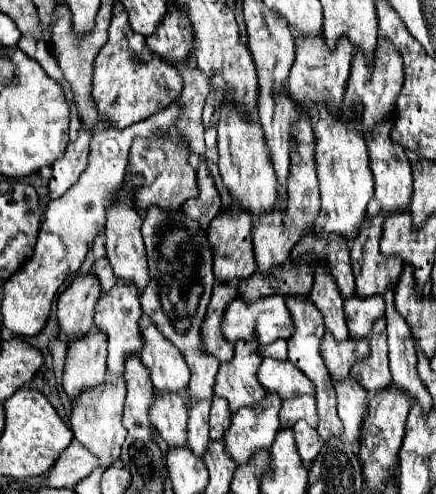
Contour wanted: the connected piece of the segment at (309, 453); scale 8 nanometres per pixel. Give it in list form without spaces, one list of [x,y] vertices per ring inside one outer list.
[[[299,420],[293,426],[293,434],[295,434],[295,442],[297,442],[297,450],[303,462],[311,462],[315,460],[315,456],[319,454],[319,448],[323,444],[323,440],[319,438],[317,430],[313,430],[309,424],[305,424],[303,420]]]

